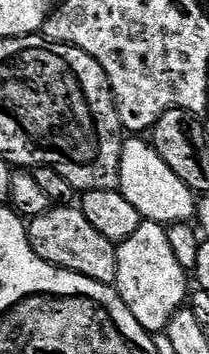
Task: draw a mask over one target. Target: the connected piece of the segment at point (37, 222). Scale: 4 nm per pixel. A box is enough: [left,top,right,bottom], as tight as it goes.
[28,207,118,285]

